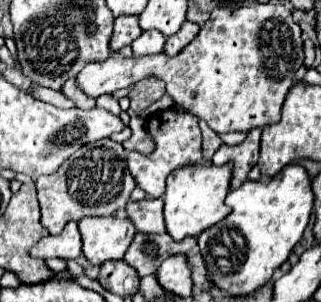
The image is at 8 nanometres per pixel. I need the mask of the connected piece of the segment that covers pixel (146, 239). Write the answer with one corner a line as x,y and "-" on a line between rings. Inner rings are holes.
136,233
124,255
124,261
130,267
134,267
140,277
146,277
146,275
152,275
166,257
186,253
194,245
196,245
196,239
184,239
182,243
174,243
166,233
162,235

